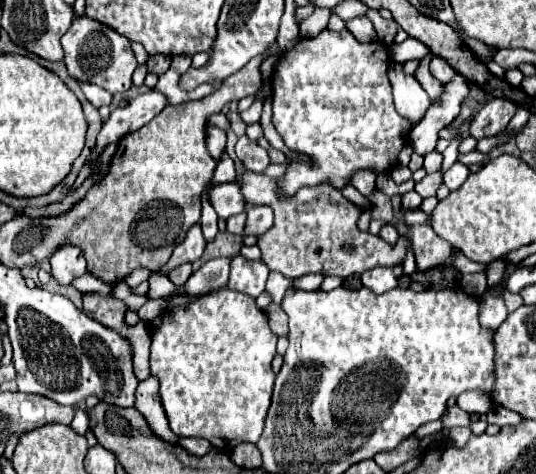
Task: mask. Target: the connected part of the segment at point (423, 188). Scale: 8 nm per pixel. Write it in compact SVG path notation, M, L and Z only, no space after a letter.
M441 171L425 175L425 177L423 177L423 181L415 183L415 191L417 191L421 197L431 197L431 195L435 195L435 193L437 193L439 185L441 185Z

